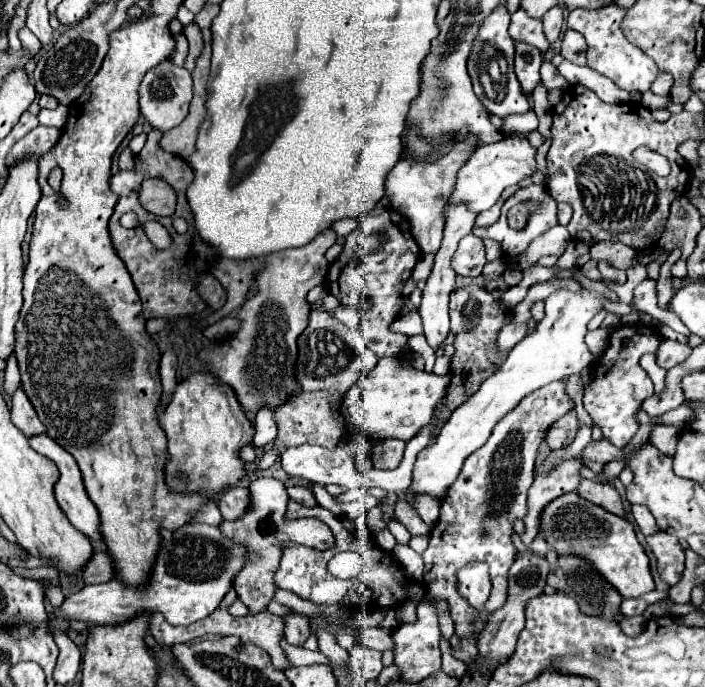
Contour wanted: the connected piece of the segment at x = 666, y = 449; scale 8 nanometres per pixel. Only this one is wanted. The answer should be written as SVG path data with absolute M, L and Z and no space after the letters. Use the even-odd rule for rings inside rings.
M660 425L660 427L654 429L654 433L652 433L652 443L654 443L662 453L668 453L668 455L672 455L672 453L676 451L678 439L680 439L680 429L674 427L674 425Z

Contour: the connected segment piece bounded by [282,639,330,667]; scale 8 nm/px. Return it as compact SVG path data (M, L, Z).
M282 639L282 649L288 657L288 663L292 667L296 665L312 665L312 663L330 663L320 651L308 651L302 647L294 647L294 645L286 645L286 641Z

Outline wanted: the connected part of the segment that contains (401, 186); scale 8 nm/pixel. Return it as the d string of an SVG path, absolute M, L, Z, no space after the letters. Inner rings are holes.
M468 135L466 139L458 139L456 147L434 163L416 163L416 161L400 159L386 177L384 195L388 197L392 209L410 221L412 235L424 255L428 253L436 255L436 251L440 249L442 229L444 229L444 205L450 197L448 193L452 193L456 183L456 173L468 161L476 143L478 139L474 135Z

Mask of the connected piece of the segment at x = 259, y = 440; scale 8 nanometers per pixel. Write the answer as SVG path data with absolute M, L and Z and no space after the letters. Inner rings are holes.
M260 409L254 423L256 423L254 447L264 449L276 439L276 423L274 423L274 417L272 417L272 409Z

